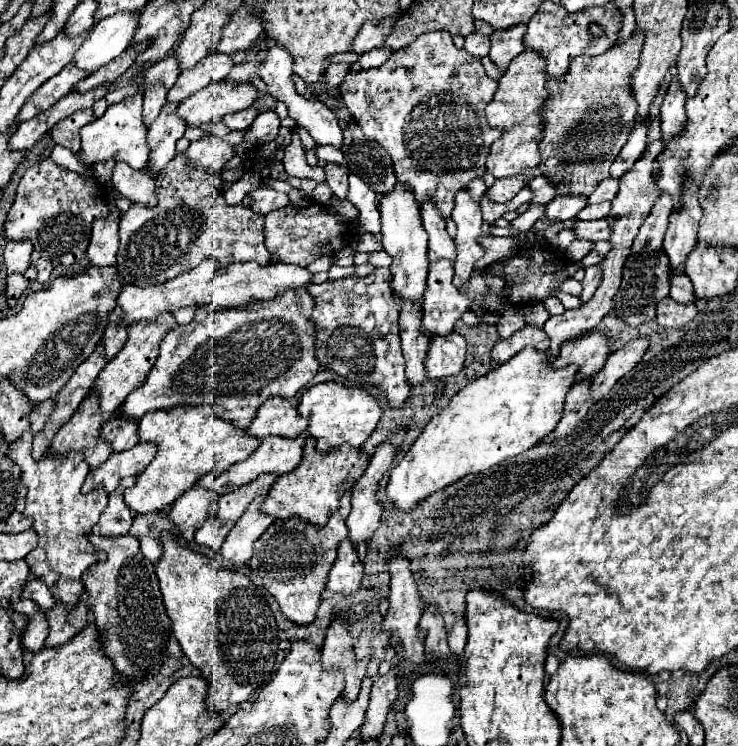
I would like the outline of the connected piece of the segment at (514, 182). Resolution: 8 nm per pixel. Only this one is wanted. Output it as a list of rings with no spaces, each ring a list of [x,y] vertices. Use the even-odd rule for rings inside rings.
[[[524,176],[518,178],[504,178],[504,180],[496,180],[488,190],[486,190],[486,198],[492,202],[508,202],[512,200],[520,188],[524,188]]]

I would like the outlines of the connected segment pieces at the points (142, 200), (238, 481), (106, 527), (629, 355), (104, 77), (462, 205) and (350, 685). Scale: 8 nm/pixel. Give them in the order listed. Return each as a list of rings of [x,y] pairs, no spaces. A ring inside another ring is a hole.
[[[118,162],[114,166],[112,186],[118,192],[118,196],[128,198],[134,204],[144,204],[152,208],[156,202],[156,180],[150,178],[144,170],[132,170],[130,166],[126,166],[126,162]]]
[[[306,432],[302,436],[298,436],[298,440],[294,442],[286,442],[286,438],[266,438],[266,442],[260,442],[260,446],[254,450],[254,454],[250,458],[246,458],[244,462],[238,462],[234,466],[230,466],[230,470],[222,472],[222,474],[204,474],[196,486],[200,488],[206,488],[210,492],[216,492],[218,496],[222,494],[228,494],[228,492],[234,492],[238,488],[242,488],[246,482],[252,482],[256,478],[260,478],[262,474],[276,474],[276,476],[282,476],[282,474],[288,474],[292,472],[298,464],[300,464],[300,458],[302,458],[302,444],[306,440]]]
[[[134,476],[130,478],[124,478],[120,484],[118,484],[118,490],[114,490],[114,494],[108,494],[108,506],[106,510],[102,512],[100,516],[100,522],[98,522],[98,532],[102,536],[110,536],[110,538],[116,538],[116,536],[126,536],[128,530],[130,530],[130,524],[134,520],[134,514],[128,510],[128,506],[124,504],[122,500],[122,494],[128,486],[134,484]]]
[[[638,338],[608,356],[604,368],[592,378],[592,386],[590,386],[592,402],[598,402],[600,398],[604,398],[612,390],[612,386],[642,360],[646,346],[648,346],[648,338]]]
[[[142,42],[142,44],[134,44],[130,46],[126,52],[122,52],[118,58],[114,58],[112,62],[108,62],[106,66],[102,66],[98,72],[86,76],[84,80],[80,80],[72,92],[86,92],[86,90],[92,90],[100,84],[108,84],[108,82],[114,82],[118,76],[122,76],[132,64],[134,64],[134,58],[136,54],[140,54],[142,50],[146,50],[148,42]]]
[[[466,190],[456,198],[452,220],[458,226],[458,234],[454,238],[458,248],[458,258],[454,262],[454,286],[462,288],[474,272],[476,260],[484,256],[484,248],[478,242],[478,236],[482,234],[482,212]]]
[[[336,616],[334,624],[326,632],[326,640],[322,646],[322,666],[328,672],[340,672],[344,674],[344,690],[342,698],[348,702],[354,702],[360,692],[362,678],[366,674],[366,660],[358,662],[354,654],[354,642],[350,638],[350,632],[344,626],[344,618]]]

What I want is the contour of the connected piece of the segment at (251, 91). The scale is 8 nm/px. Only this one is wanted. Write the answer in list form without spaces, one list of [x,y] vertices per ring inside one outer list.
[[[210,82],[198,94],[182,100],[176,114],[186,122],[186,126],[204,126],[222,120],[222,116],[240,112],[252,106],[256,100],[256,86],[226,86],[226,82]]]

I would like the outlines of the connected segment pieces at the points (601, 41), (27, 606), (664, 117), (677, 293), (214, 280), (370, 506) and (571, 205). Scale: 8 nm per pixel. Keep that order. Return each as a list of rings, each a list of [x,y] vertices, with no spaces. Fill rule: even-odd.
[[[544,2],[538,8],[538,14],[534,14],[534,18],[530,18],[530,22],[528,22],[524,46],[532,48],[540,58],[544,58],[548,82],[550,80],[562,82],[562,78],[568,74],[568,66],[574,58],[578,58],[578,56],[594,58],[598,54],[608,52],[616,44],[620,28],[622,28],[622,12],[618,10],[618,6],[614,6],[614,2],[596,6],[596,8],[584,8],[574,14],[570,14],[564,6],[558,6],[554,2]],[[592,24],[598,24],[604,32],[600,36],[590,34]]]
[[[14,598],[10,602],[12,602],[12,608],[16,612],[20,612],[28,618],[28,624],[26,624],[26,628],[22,632],[22,638],[20,638],[22,648],[32,652],[32,654],[38,654],[44,648],[44,640],[48,636],[48,622],[46,622],[44,612],[40,612],[40,608],[30,600]]]
[[[672,76],[672,82],[668,84],[668,90],[664,94],[664,104],[660,108],[660,120],[662,120],[662,140],[670,142],[678,130],[682,130],[682,122],[686,122],[684,114],[684,100],[686,94],[682,90],[682,84],[678,82],[678,76]]]
[[[670,274],[670,296],[680,304],[694,302],[696,296],[694,296],[694,288],[692,288],[690,278],[678,276],[678,274]]]
[[[212,260],[202,262],[200,266],[156,286],[140,288],[134,284],[122,286],[116,302],[122,308],[122,326],[132,326],[136,322],[152,322],[160,312],[172,312],[190,304],[198,306],[210,306],[212,310],[222,308],[238,308],[246,306],[252,300],[270,300],[278,294],[282,294],[288,288],[304,288],[312,280],[312,274],[300,266],[294,264],[270,264],[270,266],[258,266],[256,262],[246,264],[230,264],[226,268],[216,268]]]
[[[396,436],[384,442],[376,450],[376,454],[370,458],[370,464],[364,470],[362,478],[352,488],[352,512],[346,520],[346,526],[350,532],[348,538],[354,546],[370,540],[378,528],[378,522],[382,516],[382,506],[376,500],[378,482],[382,480],[384,472],[390,468],[400,442],[402,442],[402,436]]]
[[[556,196],[544,208],[544,218],[548,220],[572,220],[576,214],[586,206],[586,198],[570,198],[570,196]]]

